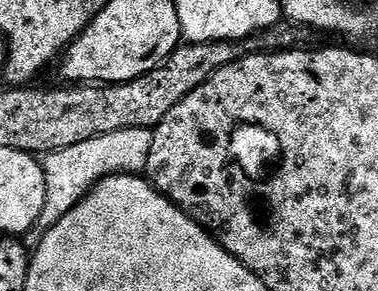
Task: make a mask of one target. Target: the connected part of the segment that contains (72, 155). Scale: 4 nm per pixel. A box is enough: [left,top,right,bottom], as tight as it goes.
[32,128,152,236]

